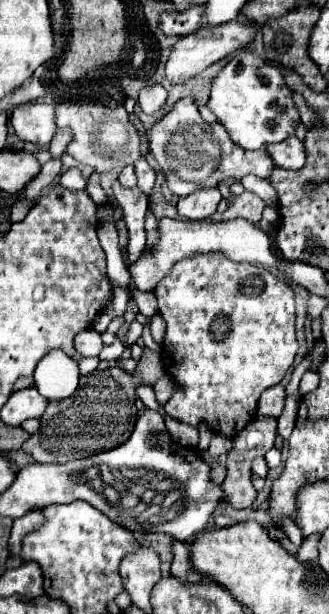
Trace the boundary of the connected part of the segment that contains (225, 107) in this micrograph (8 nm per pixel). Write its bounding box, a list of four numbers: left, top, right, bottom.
[209,51,299,149]

